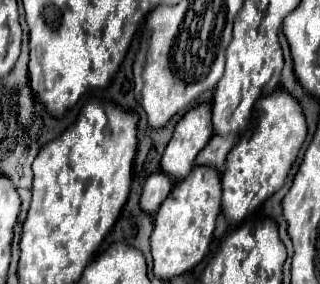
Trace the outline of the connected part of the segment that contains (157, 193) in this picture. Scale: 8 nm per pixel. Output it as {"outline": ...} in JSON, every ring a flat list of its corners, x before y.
{"outline":[[155,172,151,174,145,184,143,184,143,192,139,198,139,206,145,214,155,214,163,202,163,198,167,198,167,194,171,192,171,178,163,172]]}

